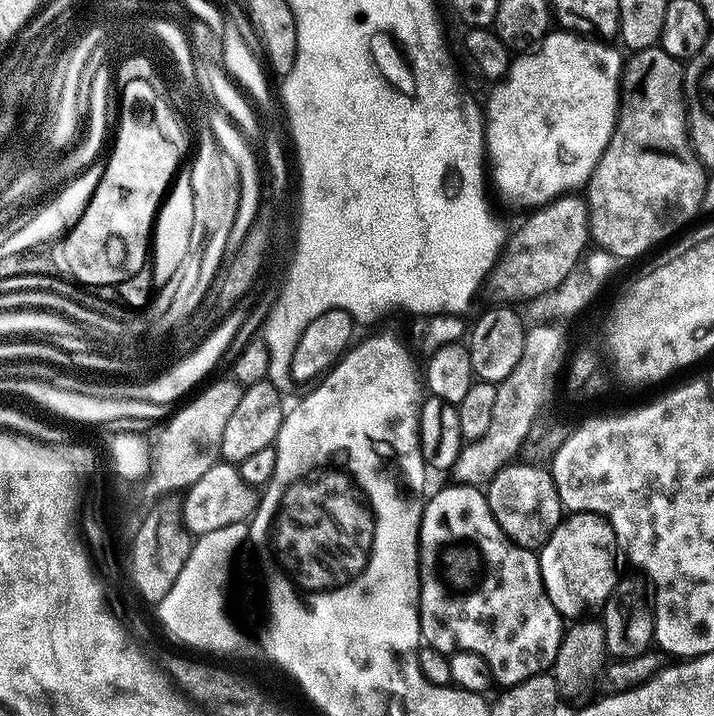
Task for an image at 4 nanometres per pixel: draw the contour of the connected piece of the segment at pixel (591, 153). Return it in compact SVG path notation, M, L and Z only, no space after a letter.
M567 30L549 31L548 35L535 48L517 55L509 66L503 80L493 87L496 89L489 94L488 104L486 100L486 154L490 163L491 181L494 183L495 189L497 186L506 199L513 200L516 204L521 204L522 207L528 208L527 210L535 210L547 204L550 200L557 200L559 196L575 193L587 185L589 178L592 177L594 166L598 166L598 162L614 134L616 117L620 111L622 73L626 60L623 55L620 57L621 49L619 47L616 47L617 49L611 48L608 44L611 43L582 36L579 32L569 32Z

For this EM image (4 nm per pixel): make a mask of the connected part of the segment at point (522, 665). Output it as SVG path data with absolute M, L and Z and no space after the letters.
M452 482L449 488L440 488L432 497L430 495L427 497L424 513L420 519L420 635L427 647L445 654L459 651L478 654L488 663L488 670L497 685L513 686L526 682L531 676L547 673L551 669L558 654L558 646L564 637L565 627L565 621L554 606L554 602L550 602L544 589L539 555L533 549L518 546L501 530L490 510L487 495L479 487Z

